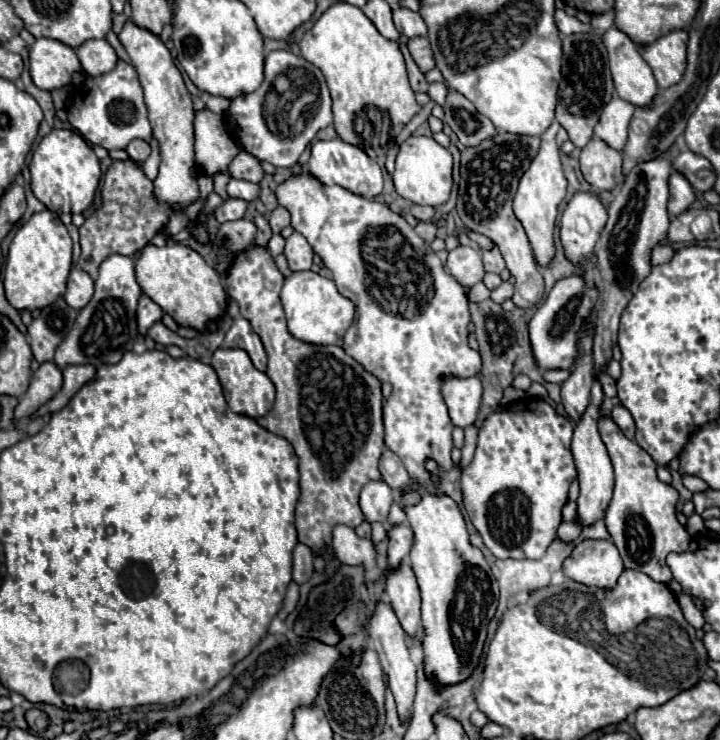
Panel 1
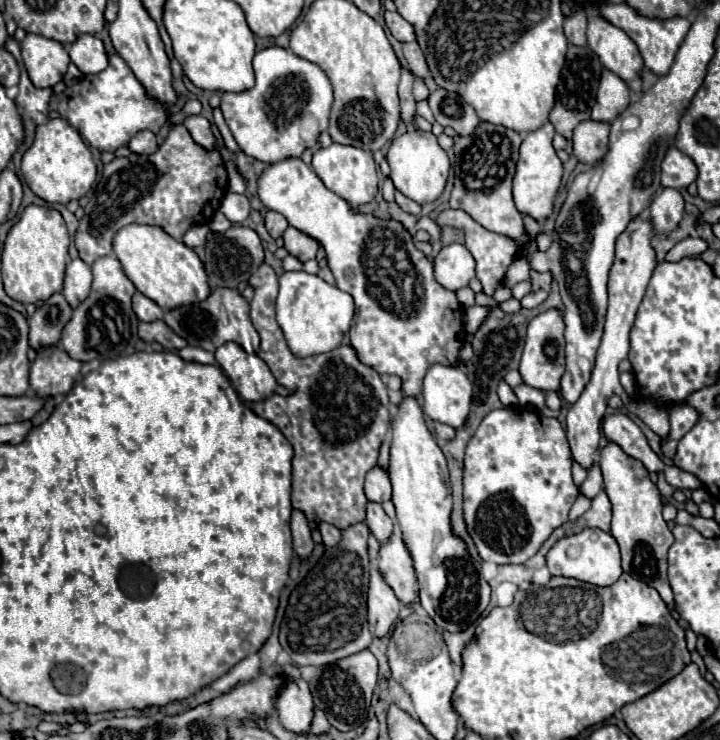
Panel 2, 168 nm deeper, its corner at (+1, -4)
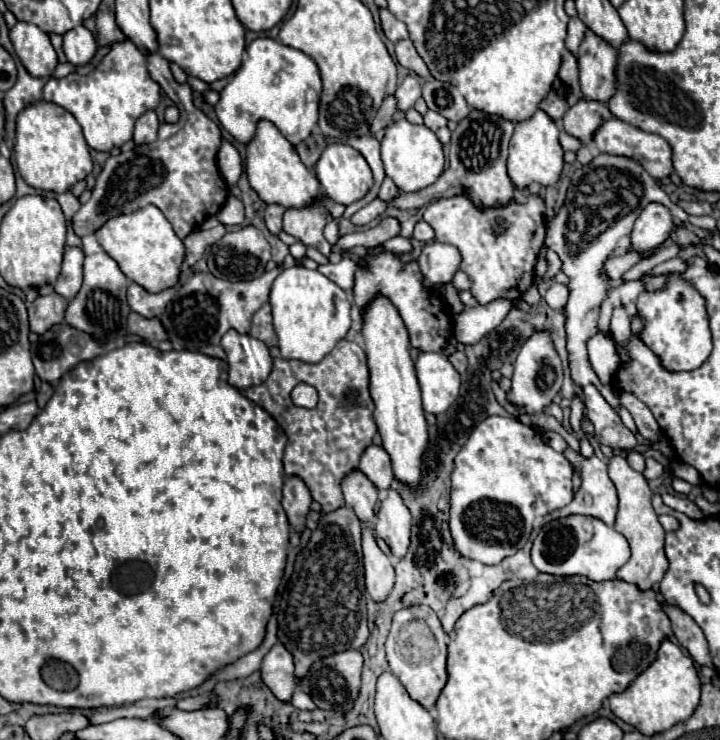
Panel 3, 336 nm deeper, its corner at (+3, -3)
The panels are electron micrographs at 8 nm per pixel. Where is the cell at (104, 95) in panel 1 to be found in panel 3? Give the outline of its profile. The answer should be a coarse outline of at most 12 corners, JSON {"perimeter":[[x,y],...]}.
{"perimeter":[[130,40],[96,66],[50,78],[44,100],[110,152],[158,108],[160,86]]}

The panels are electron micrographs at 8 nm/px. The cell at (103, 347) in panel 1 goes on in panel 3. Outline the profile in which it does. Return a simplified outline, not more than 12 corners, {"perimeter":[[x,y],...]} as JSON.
{"perimeter":[[106,252],[86,256],[66,324],[100,346],[128,334],[128,278]]}

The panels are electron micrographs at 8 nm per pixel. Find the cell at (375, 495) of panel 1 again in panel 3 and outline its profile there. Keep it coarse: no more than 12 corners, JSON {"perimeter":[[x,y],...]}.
{"perimeter":[[372,444],[360,470],[378,490],[394,482],[390,456]]}

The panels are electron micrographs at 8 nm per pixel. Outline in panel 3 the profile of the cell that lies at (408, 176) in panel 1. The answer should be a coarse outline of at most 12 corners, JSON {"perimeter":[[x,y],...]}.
{"perimeter":[[396,120],[382,140],[402,192],[438,180],[446,160],[430,128]]}

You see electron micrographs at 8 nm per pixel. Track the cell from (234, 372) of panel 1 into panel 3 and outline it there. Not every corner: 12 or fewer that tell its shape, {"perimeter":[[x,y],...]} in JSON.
{"perimeter":[[228,330],[228,380],[246,390],[272,368],[264,342]]}

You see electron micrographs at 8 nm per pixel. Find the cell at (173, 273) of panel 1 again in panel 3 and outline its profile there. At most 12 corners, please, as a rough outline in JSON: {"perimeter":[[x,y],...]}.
{"perimeter":[[156,206],[108,220],[96,238],[128,280],[178,284],[184,242]]}

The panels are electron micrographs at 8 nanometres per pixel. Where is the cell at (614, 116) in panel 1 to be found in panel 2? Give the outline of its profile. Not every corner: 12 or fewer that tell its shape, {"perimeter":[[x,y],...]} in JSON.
{"perimeter":[[602,69],[592,119],[612,123],[630,103],[628,85]]}

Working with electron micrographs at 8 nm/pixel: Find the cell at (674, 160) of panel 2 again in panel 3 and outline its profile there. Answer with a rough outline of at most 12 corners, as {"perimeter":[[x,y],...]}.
{"perimeter":[[618,118],[594,134],[600,152],[638,160],[656,180],[674,172],[670,144]]}

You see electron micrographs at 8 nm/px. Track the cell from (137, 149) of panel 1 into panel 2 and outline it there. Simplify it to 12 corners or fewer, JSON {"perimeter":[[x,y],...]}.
{"perimeter":[[138,131],[130,141],[134,153],[154,153],[158,149],[152,131]]}

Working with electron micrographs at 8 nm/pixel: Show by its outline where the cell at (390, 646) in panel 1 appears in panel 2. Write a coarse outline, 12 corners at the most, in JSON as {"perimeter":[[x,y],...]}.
{"perimeter":[[378,567],[370,573],[368,623],[384,637],[400,613],[400,599]]}

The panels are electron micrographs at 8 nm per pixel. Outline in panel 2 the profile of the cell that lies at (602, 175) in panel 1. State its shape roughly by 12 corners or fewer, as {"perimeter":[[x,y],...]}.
{"perimeter":[[580,121],[574,155],[594,165],[606,151],[610,123]]}

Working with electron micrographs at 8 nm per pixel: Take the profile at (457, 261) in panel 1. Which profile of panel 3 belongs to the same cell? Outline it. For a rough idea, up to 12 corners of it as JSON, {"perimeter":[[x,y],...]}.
{"perimeter":[[442,242],[424,246],[418,264],[428,284],[452,282],[462,256]]}

